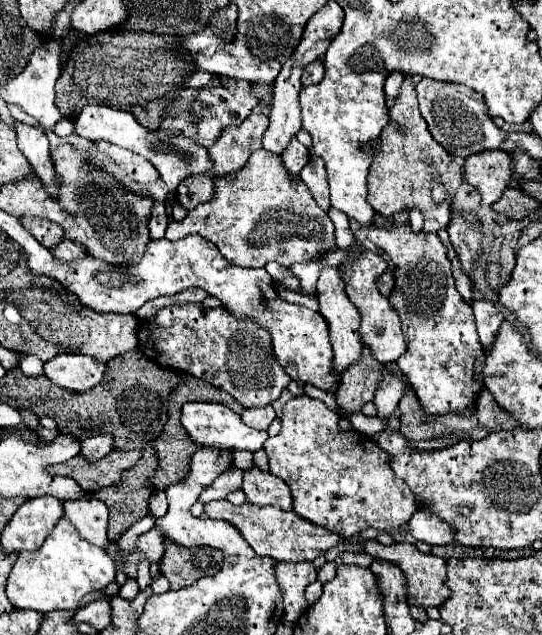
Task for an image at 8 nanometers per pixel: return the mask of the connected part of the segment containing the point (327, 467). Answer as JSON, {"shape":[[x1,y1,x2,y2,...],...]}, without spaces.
{"shape":[[307,395,293,397,283,407,279,435,269,437,263,445,265,453,271,453,269,455,271,473,281,477,291,487,293,511,299,517,345,537,361,533,367,527,395,529,407,523,411,515,417,511,415,495,411,493,407,483,403,483,403,479,399,479,391,471,391,467,387,467,387,455,383,455,383,451,379,451,379,447,375,447,369,437,359,435,357,431,339,433,337,421,339,415,327,409,321,401,311,399]]}

